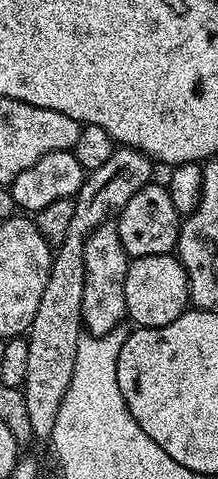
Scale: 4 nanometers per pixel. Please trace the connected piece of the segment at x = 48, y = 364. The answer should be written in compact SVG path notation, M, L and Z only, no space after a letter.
M125 146L115 147L112 158L108 158L108 162L104 162L104 166L101 169L101 171L105 173L105 175L107 174L107 176L104 177L90 193L88 193L89 191L83 190L79 192L77 196L73 197L74 209L72 210L72 222L68 226L68 234L64 238L64 242L53 249L52 259L50 262L50 273L48 274L48 286L44 286L44 294L40 298L40 307L36 309L36 318L32 318L32 322L28 329L28 335L25 337L28 342L28 374L24 374L24 382L21 386L22 397L24 398L24 406L28 406L28 422L32 422L34 436L37 437L37 439L40 438L44 440L44 442L49 441L53 434L53 426L56 423L57 411L60 410L61 400L64 398L65 391L68 390L68 384L72 378L73 364L76 362L78 339L84 332L82 326L82 299L84 298L84 282L86 281L84 278L84 246L86 245L86 239L88 239L89 236L101 226L101 224L107 223L111 217L121 212L123 206L128 202L128 198L132 198L132 194L136 194L136 190L140 190L145 184L151 183L153 176L150 175L153 174L154 168L156 169L155 161L151 160L150 157L143 154L140 150Z

